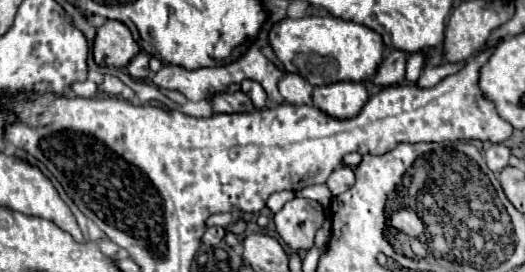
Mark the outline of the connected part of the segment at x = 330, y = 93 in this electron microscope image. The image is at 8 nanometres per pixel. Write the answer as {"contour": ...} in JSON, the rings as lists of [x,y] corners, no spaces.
{"contour":[[[332,83],[326,87],[314,87],[312,101],[330,117],[346,119],[358,115],[368,101],[368,93],[362,83]]]}

